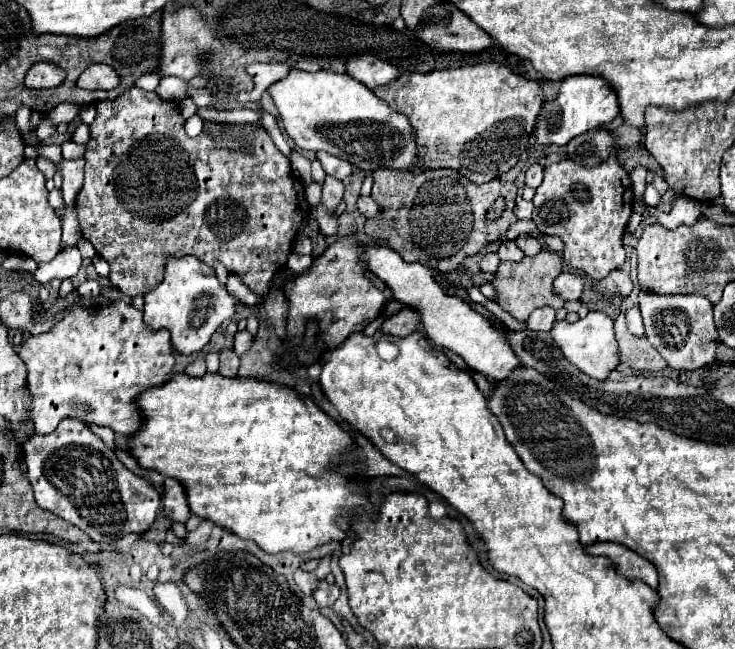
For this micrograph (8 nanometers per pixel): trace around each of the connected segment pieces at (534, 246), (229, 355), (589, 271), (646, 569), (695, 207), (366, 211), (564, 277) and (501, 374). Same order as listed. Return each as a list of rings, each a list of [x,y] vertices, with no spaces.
[[[520,235],[516,239],[516,245],[524,251],[524,255],[536,255],[542,251],[542,245],[540,245],[540,239],[534,237],[534,235]]]
[[[228,349],[228,351],[220,351],[220,369],[218,369],[218,373],[222,375],[222,377],[236,377],[236,373],[238,373],[238,355],[232,351],[232,349]]]
[[[612,153],[604,163],[600,163],[598,167],[592,167],[592,169],[576,165],[570,159],[544,167],[544,181],[536,189],[536,195],[534,195],[532,221],[538,225],[538,229],[542,233],[558,235],[564,241],[562,259],[572,269],[576,269],[592,279],[604,279],[604,275],[618,269],[626,259],[622,237],[624,237],[624,229],[628,225],[630,215],[632,215],[632,185],[630,185],[628,173],[618,163],[616,153]]]
[[[594,543],[594,545],[584,547],[584,551],[588,551],[588,555],[594,555],[594,557],[596,555],[608,557],[622,577],[640,579],[646,585],[650,585],[652,589],[658,587],[658,571],[656,571],[656,567],[648,559],[640,557],[638,553],[630,551],[624,545],[618,545],[618,543]]]
[[[676,197],[672,203],[672,211],[670,213],[660,213],[655,207],[646,205],[646,210],[651,216],[656,217],[660,221],[660,225],[668,227],[668,229],[676,229],[680,225],[692,225],[698,221],[700,217],[700,203],[692,201],[688,197]]]
[[[358,197],[358,209],[366,219],[370,219],[370,215],[378,213],[378,207],[370,197]]]
[[[560,273],[556,277],[556,281],[552,283],[552,289],[564,301],[570,301],[570,299],[580,299],[584,283],[582,283],[582,277],[578,273]]]
[[[366,245],[360,259],[380,281],[388,285],[394,301],[414,309],[420,315],[424,333],[434,345],[454,351],[466,361],[468,367],[482,373],[492,383],[508,379],[516,367],[522,367],[522,361],[514,353],[508,337],[498,331],[484,315],[474,311],[466,301],[462,301],[460,297],[446,295],[444,289],[432,279],[432,269],[420,263],[406,263],[390,247],[378,245]]]

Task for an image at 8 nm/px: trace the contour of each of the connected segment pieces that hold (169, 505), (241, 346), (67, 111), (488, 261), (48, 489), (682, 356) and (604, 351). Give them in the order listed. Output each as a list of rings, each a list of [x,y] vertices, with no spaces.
[[[164,479],[164,489],[162,489],[162,513],[168,517],[172,523],[174,521],[188,521],[190,517],[190,507],[186,503],[186,493],[184,487],[176,479]]]
[[[244,329],[244,331],[240,331],[240,333],[236,335],[236,341],[234,341],[234,351],[236,351],[238,355],[244,355],[250,347],[252,347],[252,335]]]
[[[60,103],[52,113],[48,113],[48,119],[58,123],[70,123],[78,115],[80,107],[76,103]]]
[[[486,253],[486,255],[482,257],[482,261],[480,261],[480,271],[494,273],[494,271],[498,269],[498,263],[500,263],[500,259],[498,259],[496,253]]]
[[[64,419],[50,435],[32,435],[22,445],[22,451],[26,465],[30,465],[28,475],[36,503],[80,527],[92,541],[110,543],[128,533],[142,535],[154,523],[160,509],[160,493],[152,483],[128,471],[88,425]]]
[[[640,289],[640,311],[648,341],[658,349],[672,369],[696,371],[714,361],[718,335],[713,305],[704,295],[662,295],[650,289]]]
[[[590,311],[584,319],[578,319],[576,323],[556,321],[550,335],[556,337],[556,345],[562,349],[564,357],[574,363],[582,373],[594,379],[608,379],[608,375],[620,365],[620,349],[614,335],[614,321],[602,311]]]

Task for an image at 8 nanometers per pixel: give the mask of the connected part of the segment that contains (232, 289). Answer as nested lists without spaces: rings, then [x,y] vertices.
[[[232,273],[228,275],[228,293],[238,301],[238,303],[242,303],[242,305],[246,305],[246,307],[254,307],[254,305],[258,305],[260,301],[262,301],[262,297],[260,295],[256,295],[254,291],[250,291],[250,289],[246,289],[246,285],[242,285],[240,283],[240,279],[236,279]]]

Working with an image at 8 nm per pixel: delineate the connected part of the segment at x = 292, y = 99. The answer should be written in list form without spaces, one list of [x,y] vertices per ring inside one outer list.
[[[290,67],[290,73],[272,83],[268,89],[268,95],[272,97],[282,125],[286,133],[294,139],[294,143],[304,149],[304,151],[326,151],[330,155],[336,155],[354,167],[362,171],[376,171],[380,167],[384,169],[400,169],[400,171],[410,171],[410,169],[420,169],[416,167],[416,133],[412,131],[412,125],[408,119],[394,109],[390,109],[382,99],[378,99],[368,87],[358,83],[346,73],[334,73],[334,71],[318,71],[318,73],[306,73],[296,67]]]

